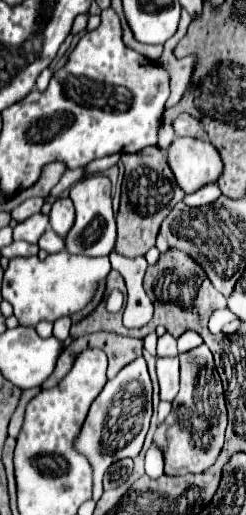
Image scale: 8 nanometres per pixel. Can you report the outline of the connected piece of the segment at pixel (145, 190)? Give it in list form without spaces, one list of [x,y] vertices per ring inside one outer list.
[[[159,146],[143,148],[141,152],[135,154],[123,154],[121,162],[125,164],[125,178],[123,178],[119,216],[117,216],[115,250],[123,256],[135,258],[135,256],[145,256],[145,252],[155,246],[155,238],[161,222],[167,218],[171,206],[185,198],[185,192],[175,184],[175,176],[171,168],[167,168],[167,152],[161,150]]]

